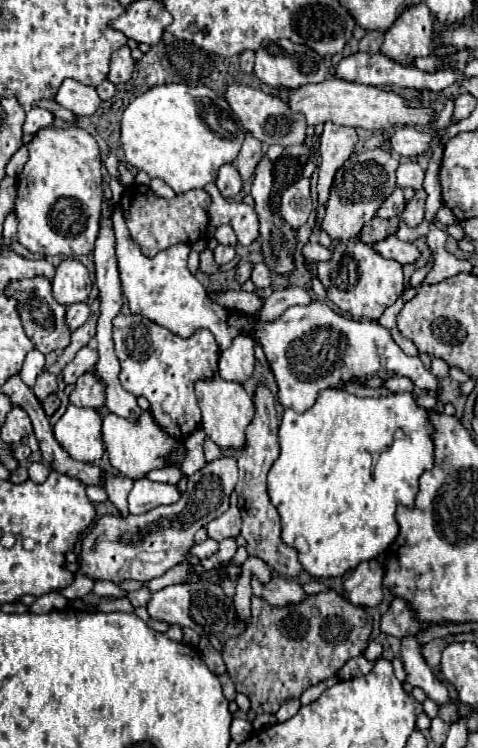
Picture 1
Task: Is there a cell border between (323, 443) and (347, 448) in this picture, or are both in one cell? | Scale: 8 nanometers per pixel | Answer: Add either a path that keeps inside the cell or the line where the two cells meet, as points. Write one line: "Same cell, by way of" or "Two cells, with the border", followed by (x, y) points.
Same cell, by way of (343, 439)

